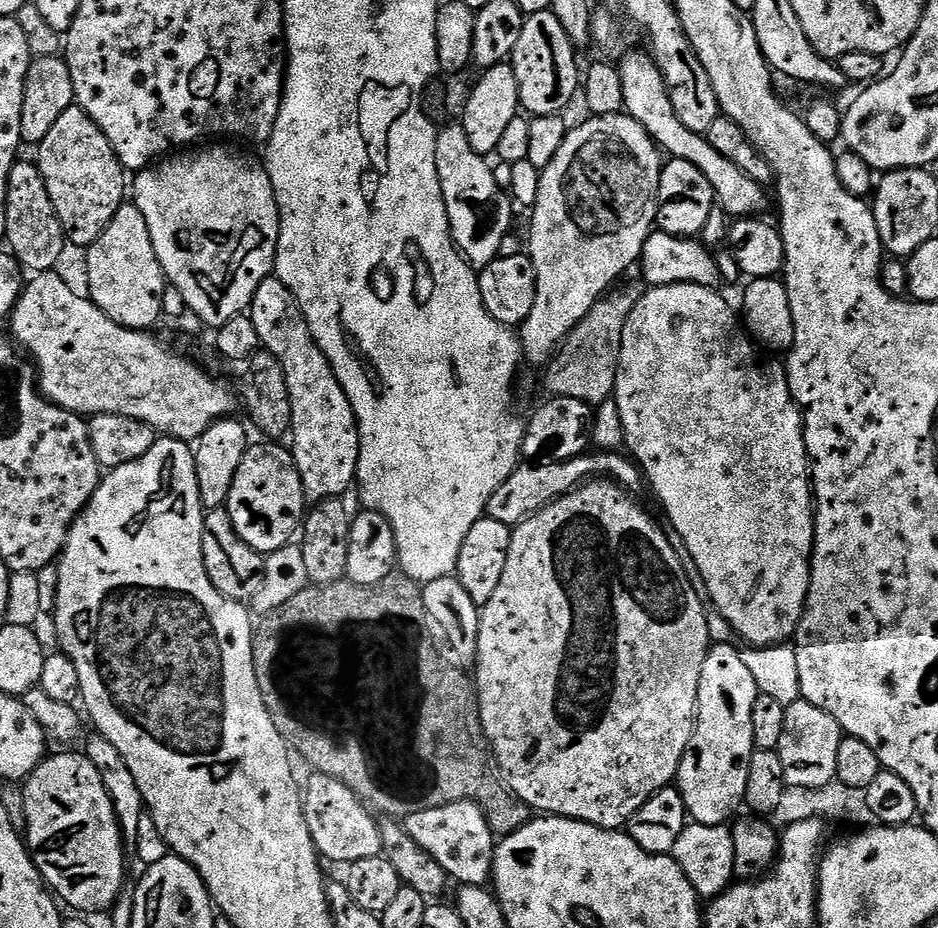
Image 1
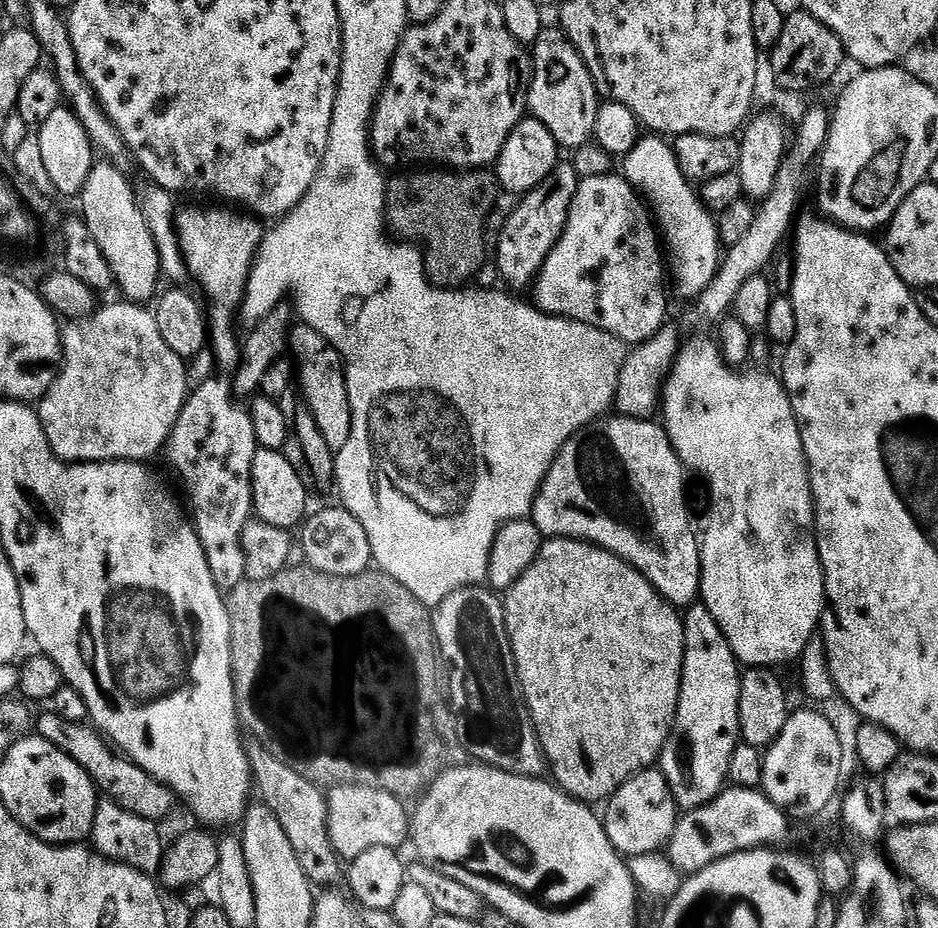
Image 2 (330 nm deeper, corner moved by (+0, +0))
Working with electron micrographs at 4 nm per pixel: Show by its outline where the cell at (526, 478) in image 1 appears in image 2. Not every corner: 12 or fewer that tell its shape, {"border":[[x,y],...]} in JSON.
{"border":[[655,419],[574,433],[532,504],[546,538],[699,597],[686,469]]}

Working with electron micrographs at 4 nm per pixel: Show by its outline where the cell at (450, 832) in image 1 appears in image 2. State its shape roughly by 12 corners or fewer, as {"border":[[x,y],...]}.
{"border":[[337,783],[328,837],[341,861],[409,839],[405,801]]}

